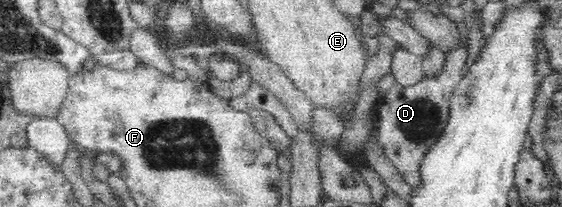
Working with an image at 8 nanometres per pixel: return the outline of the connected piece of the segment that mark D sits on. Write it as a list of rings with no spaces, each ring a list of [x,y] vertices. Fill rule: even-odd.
[[[463,21],[458,23],[462,46],[458,50],[446,52],[444,70],[440,78],[424,77],[420,82],[412,86],[402,86],[398,81],[386,95],[379,100],[377,105],[378,116],[378,141],[384,145],[386,154],[398,167],[398,171],[411,187],[419,182],[419,162],[423,154],[436,142],[444,126],[447,125],[449,115],[449,102],[457,85],[461,80],[461,71],[468,58],[468,34]]]

